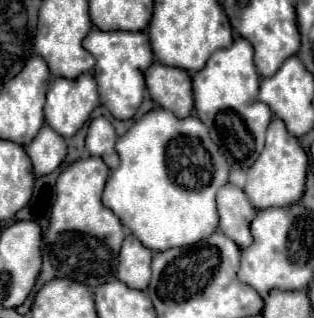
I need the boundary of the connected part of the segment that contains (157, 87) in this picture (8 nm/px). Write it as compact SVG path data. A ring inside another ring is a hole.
M154 62L152 68L144 72L144 78L154 104L174 112L180 118L192 114L192 82L186 70Z

